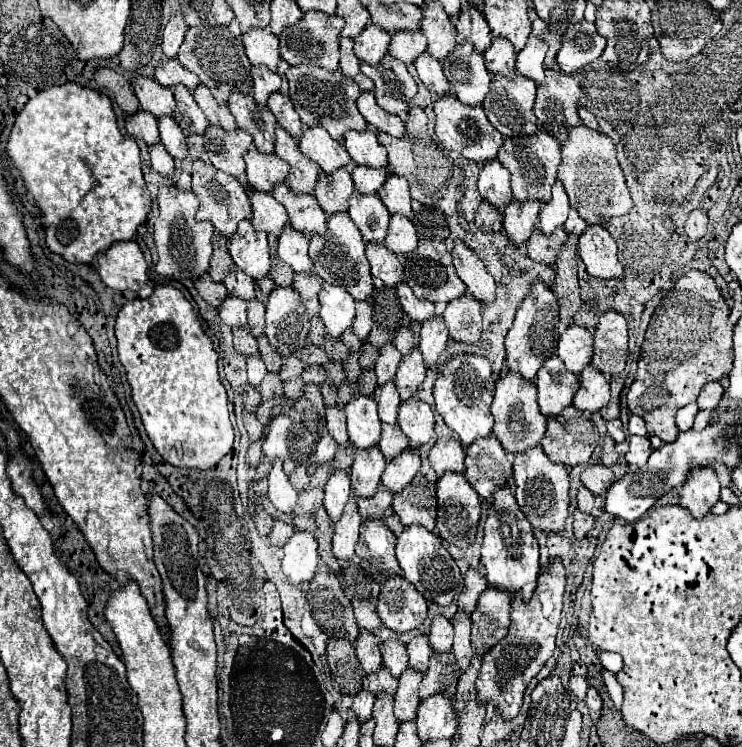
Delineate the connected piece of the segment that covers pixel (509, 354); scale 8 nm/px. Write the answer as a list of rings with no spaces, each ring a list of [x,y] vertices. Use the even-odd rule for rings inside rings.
[[[536,280],[530,288],[530,294],[520,302],[514,324],[506,336],[506,362],[510,370],[522,374],[530,382],[536,380],[536,372],[546,360],[550,358],[556,350],[560,336],[560,306],[558,298],[554,296],[552,288],[546,286],[542,280]],[[556,336],[556,338],[554,338]]]

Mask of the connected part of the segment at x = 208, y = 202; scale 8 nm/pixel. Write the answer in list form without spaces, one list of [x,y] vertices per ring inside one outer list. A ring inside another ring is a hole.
[[[194,160],[192,164],[192,190],[196,192],[200,200],[200,208],[196,212],[196,220],[210,220],[224,236],[230,236],[236,232],[236,226],[242,218],[250,218],[250,202],[244,186],[230,174],[216,170],[210,162]]]

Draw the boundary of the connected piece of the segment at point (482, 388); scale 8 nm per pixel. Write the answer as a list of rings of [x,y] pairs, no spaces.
[[[458,354],[450,356],[440,368],[434,382],[434,400],[436,410],[444,418],[444,422],[456,432],[462,446],[472,444],[476,438],[484,438],[492,434],[492,404],[494,394],[494,378],[490,370],[490,362],[484,356],[476,354]]]

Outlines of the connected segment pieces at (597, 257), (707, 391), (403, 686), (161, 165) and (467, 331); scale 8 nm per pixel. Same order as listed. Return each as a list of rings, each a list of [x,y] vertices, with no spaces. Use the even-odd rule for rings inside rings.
[[[588,224],[578,238],[578,256],[596,278],[620,278],[624,268],[616,258],[616,242],[604,226]]]
[[[708,382],[702,388],[702,392],[700,392],[698,400],[696,400],[698,402],[698,408],[700,410],[712,410],[712,408],[716,408],[716,404],[722,398],[722,394],[724,394],[724,388],[718,382]]]
[[[406,668],[400,674],[398,690],[394,694],[394,714],[400,722],[416,718],[416,708],[420,704],[420,698],[418,698],[420,680],[422,680],[422,674],[418,674],[414,668]]]
[[[160,142],[150,148],[150,162],[152,162],[152,168],[156,172],[160,172],[162,176],[172,176],[174,160],[170,158],[170,154],[166,152],[166,148]]]
[[[464,294],[450,302],[444,310],[444,322],[454,340],[476,344],[482,330],[482,304],[472,296]]]

